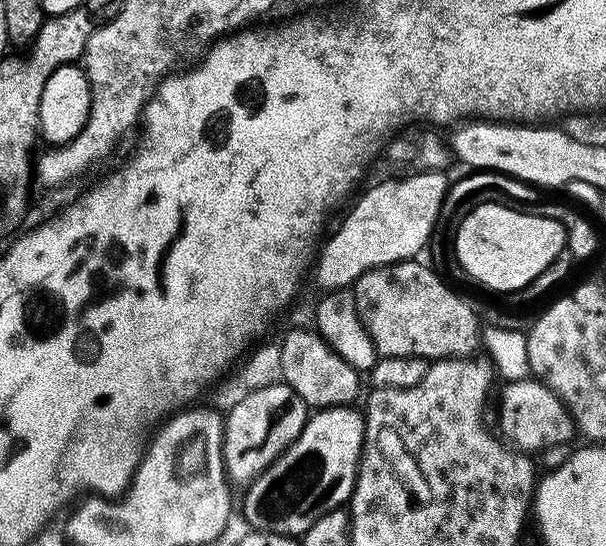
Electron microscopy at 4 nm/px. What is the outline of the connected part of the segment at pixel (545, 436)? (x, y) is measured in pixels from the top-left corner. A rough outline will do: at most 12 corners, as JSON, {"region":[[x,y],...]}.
{"region":[[535,379],[500,389],[498,433],[537,455],[577,436],[572,412]]}

